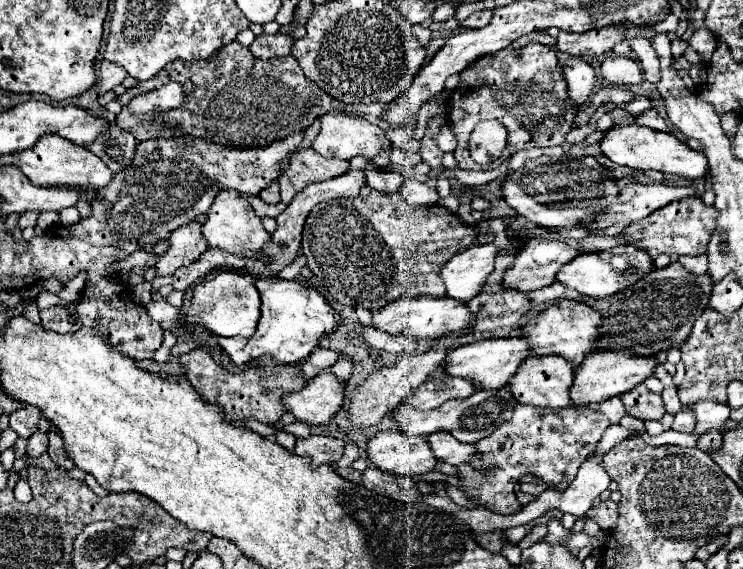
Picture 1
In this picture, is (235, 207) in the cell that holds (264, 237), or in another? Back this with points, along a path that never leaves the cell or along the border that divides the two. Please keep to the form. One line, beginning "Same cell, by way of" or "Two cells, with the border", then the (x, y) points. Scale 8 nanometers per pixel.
Same cell, by way of (243, 227)

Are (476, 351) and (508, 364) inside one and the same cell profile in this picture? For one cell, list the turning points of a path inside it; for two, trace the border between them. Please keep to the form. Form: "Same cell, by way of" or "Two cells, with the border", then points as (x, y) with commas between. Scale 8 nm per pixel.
Same cell, by way of (506, 369)

